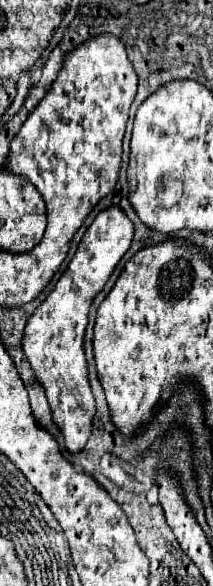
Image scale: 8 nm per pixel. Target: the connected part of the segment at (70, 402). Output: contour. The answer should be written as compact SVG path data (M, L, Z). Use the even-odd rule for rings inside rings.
M112 205L104 209L88 227L76 255L68 263L68 269L56 283L54 291L32 313L24 329L24 353L46 391L52 419L64 435L64 447L68 453L80 453L84 449L92 433L92 419L96 411L82 345L88 325L88 309L92 305L92 299L106 285L122 255L130 249L132 235L134 225L126 215L122 215L120 207Z

